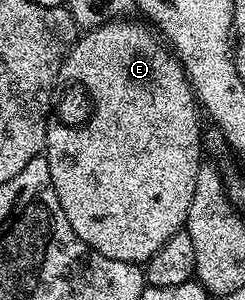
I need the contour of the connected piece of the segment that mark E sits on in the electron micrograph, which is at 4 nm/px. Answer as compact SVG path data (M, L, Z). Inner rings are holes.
M134 19L106 21L100 27L83 32L75 41L70 54L64 59L60 77L62 81L78 77L78 81L86 81L86 85L94 89L94 97L98 97L98 117L94 117L94 125L90 125L90 129L82 129L82 133L64 127L56 119L51 120L46 126L44 156L48 159L48 171L52 171L52 187L60 199L60 207L64 207L64 215L68 215L68 223L72 223L72 231L76 231L79 239L88 243L88 247L100 251L100 255L108 255L108 259L144 263L156 255L156 251L160 251L160 247L164 247L172 235L183 232L188 219L188 206L192 204L192 195L196 195L196 175L204 163L204 124L190 78L186 76L186 68L172 52L171 46L149 24L141 25L138 21L130 20Z

